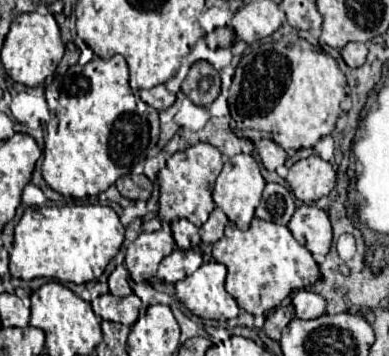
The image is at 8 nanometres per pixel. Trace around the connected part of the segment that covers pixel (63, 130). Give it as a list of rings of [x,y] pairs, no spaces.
[[[114,55],[112,59],[100,59],[100,57],[94,57],[90,63],[86,65],[72,65],[64,75],[56,75],[48,85],[46,85],[46,101],[48,101],[48,107],[50,107],[50,121],[48,121],[48,127],[46,127],[46,135],[44,135],[44,141],[46,141],[46,147],[44,147],[44,161],[42,161],[42,177],[44,181],[58,193],[62,193],[64,197],[90,197],[90,195],[98,195],[102,191],[106,191],[112,183],[116,183],[118,177],[122,175],[128,175],[132,171],[132,167],[146,159],[146,151],[148,151],[148,143],[150,143],[150,127],[148,127],[148,121],[142,119],[138,113],[136,113],[136,97],[128,85],[128,65],[126,65],[126,59],[122,55]]]

